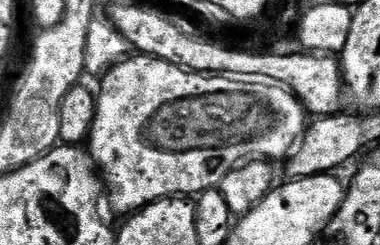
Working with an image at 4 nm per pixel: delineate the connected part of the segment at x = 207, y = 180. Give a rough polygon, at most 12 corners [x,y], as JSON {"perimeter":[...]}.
{"perimeter":[[136,53],[86,147],[116,213],[287,160],[289,87]]}

